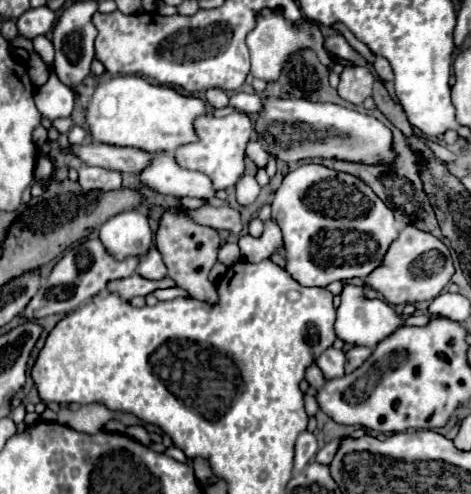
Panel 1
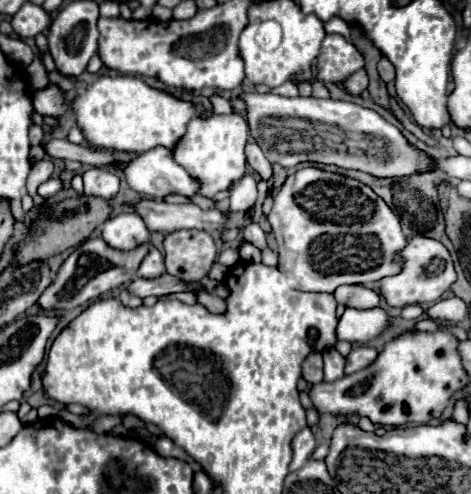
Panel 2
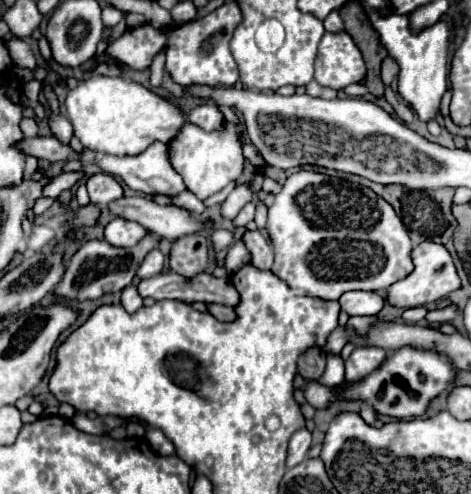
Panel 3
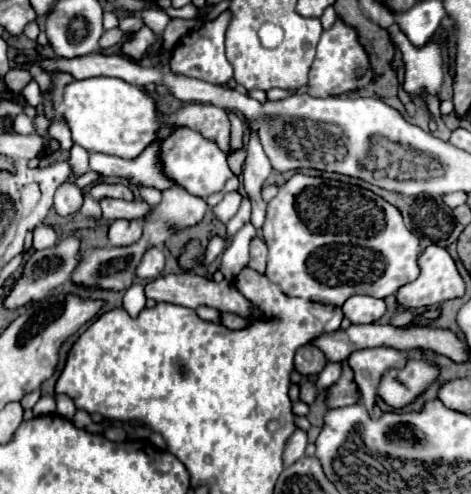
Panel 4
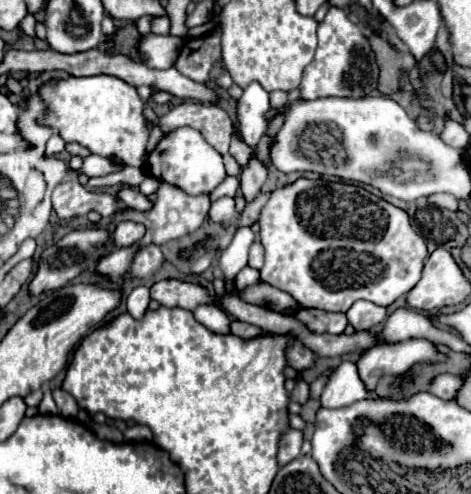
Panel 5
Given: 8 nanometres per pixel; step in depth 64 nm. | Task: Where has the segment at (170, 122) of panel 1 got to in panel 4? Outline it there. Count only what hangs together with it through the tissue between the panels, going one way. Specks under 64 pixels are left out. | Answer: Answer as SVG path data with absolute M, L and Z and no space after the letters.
M86 78L72 80L64 88L64 120L72 132L74 144L88 152L102 152L118 158L132 160L158 136L164 140L172 128L166 128L162 114L158 114L154 100L134 84L120 78Z

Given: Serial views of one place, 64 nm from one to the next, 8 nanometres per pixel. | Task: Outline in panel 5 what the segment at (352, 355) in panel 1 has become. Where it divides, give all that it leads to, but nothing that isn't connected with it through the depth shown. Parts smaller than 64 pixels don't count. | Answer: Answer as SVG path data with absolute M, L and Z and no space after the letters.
M410 338L406 342L374 346L366 350L356 362L360 370L360 378L366 382L368 390L374 390L378 380L386 374L392 374L392 366L400 366L396 374L410 370L414 364L438 364L444 362L446 356L436 350L436 344L424 338Z

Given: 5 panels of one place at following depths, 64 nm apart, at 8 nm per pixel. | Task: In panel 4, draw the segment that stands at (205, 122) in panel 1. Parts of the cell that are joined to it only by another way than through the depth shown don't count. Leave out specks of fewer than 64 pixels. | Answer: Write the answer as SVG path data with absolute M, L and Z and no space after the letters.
M176 128L170 136L162 140L162 146L160 146L160 164L164 174L170 180L176 180L176 184L188 190L192 196L200 196L200 198L206 198L222 190L226 180L234 176L228 168L226 156L228 154L224 154L214 142L206 140L200 132L190 128Z

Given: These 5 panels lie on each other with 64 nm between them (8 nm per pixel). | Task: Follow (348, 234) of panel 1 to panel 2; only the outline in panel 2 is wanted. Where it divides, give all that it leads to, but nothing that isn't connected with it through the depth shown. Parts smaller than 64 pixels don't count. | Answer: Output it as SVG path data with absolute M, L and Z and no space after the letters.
M306 166L290 174L280 192L274 196L268 222L278 242L278 270L294 284L296 290L302 292L334 294L342 284L376 284L384 276L396 276L396 272L404 266L400 252L408 240L402 232L400 218L388 208L388 204L384 204L384 200L380 200L380 196L372 192L372 188L340 174L324 172L314 166Z

